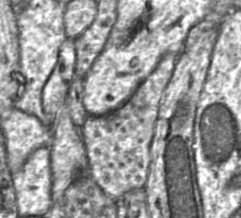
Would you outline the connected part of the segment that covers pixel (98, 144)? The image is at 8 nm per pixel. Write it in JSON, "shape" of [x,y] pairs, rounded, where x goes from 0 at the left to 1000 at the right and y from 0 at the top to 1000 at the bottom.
{"shape":[[[689,243],[527,468],[440,528],[369,528],[336,587],[365,720],[365,789],[411,858],[477,917],[535,872],[598,862],[606,844],[622,665],[664,468],[743,248]]]}

